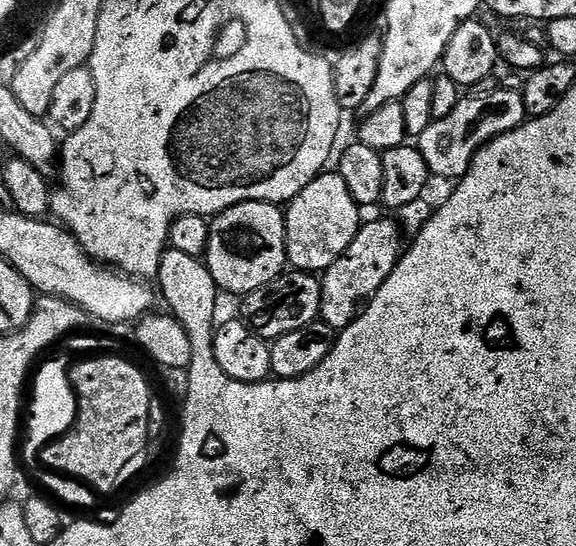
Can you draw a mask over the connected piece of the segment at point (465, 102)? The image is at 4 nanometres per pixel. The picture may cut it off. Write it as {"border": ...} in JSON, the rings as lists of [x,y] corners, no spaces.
{"border":[[[499,88],[493,93],[463,97],[450,114],[433,119],[416,138],[416,147],[426,159],[433,177],[458,180],[468,172],[476,153],[493,138],[519,128],[527,119],[525,100],[521,91]]]}

